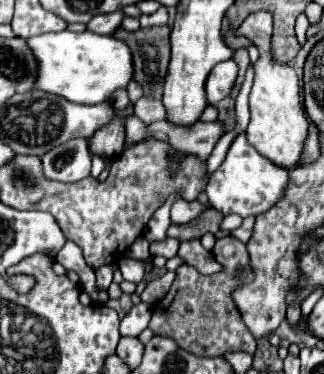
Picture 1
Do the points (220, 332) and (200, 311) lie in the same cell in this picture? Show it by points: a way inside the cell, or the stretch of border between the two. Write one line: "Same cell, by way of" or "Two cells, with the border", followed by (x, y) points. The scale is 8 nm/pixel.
Same cell, by way of (212, 319)

